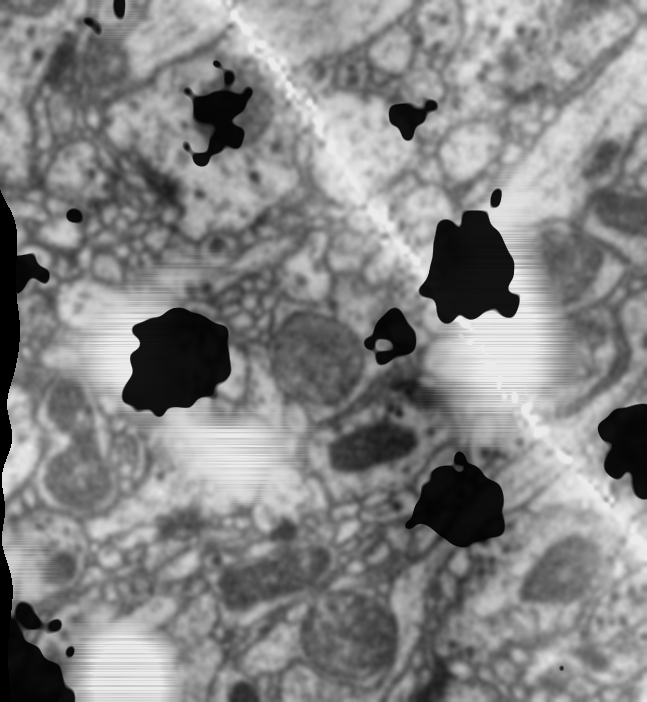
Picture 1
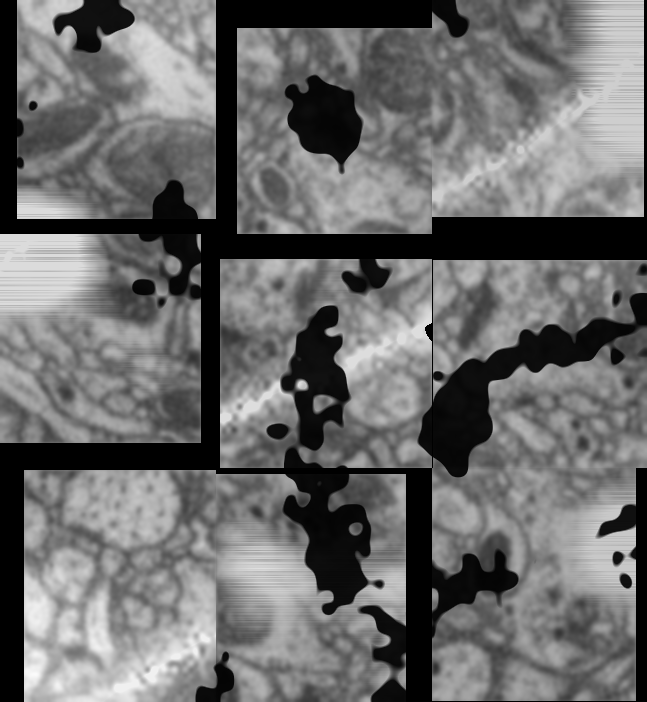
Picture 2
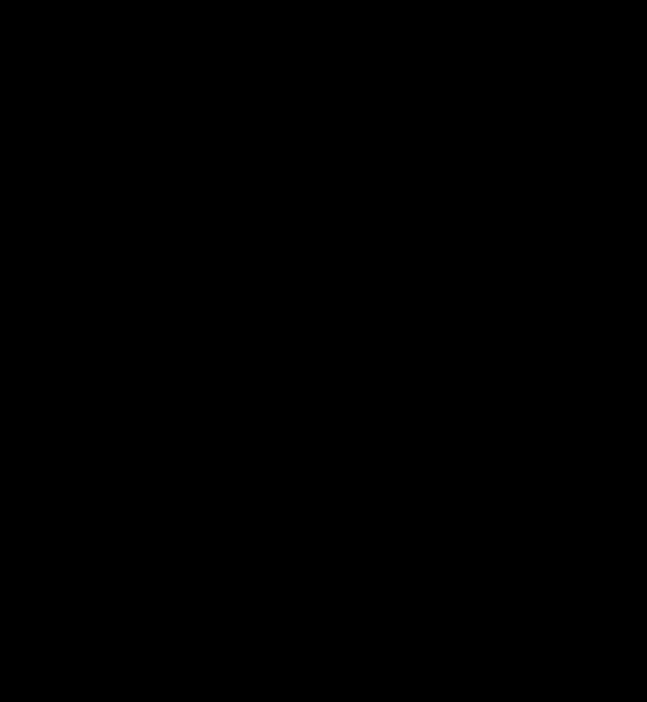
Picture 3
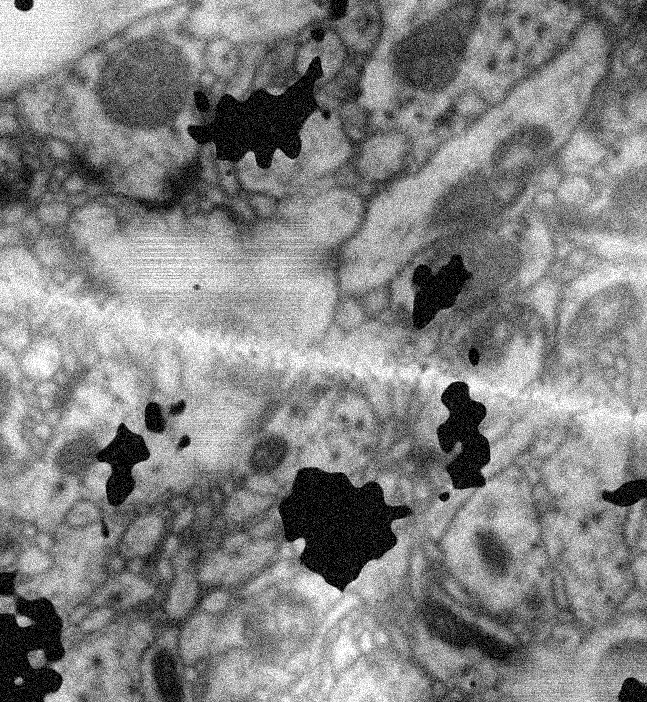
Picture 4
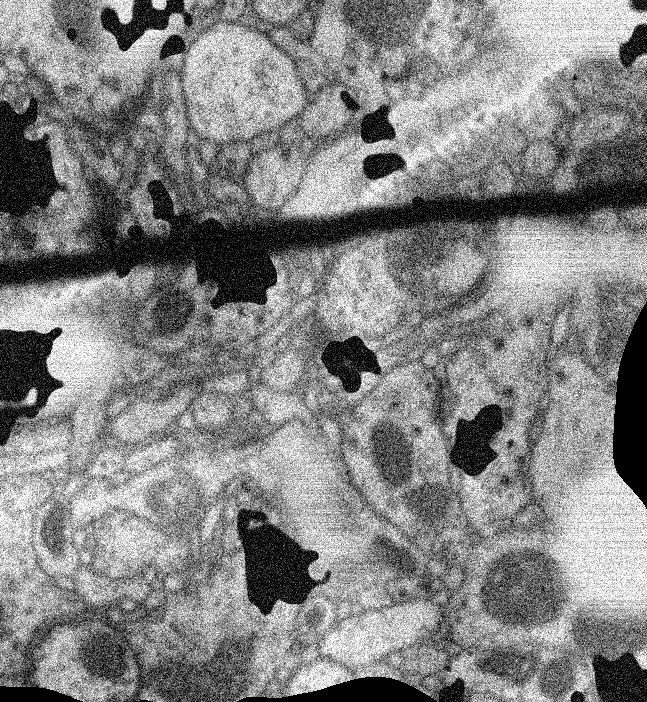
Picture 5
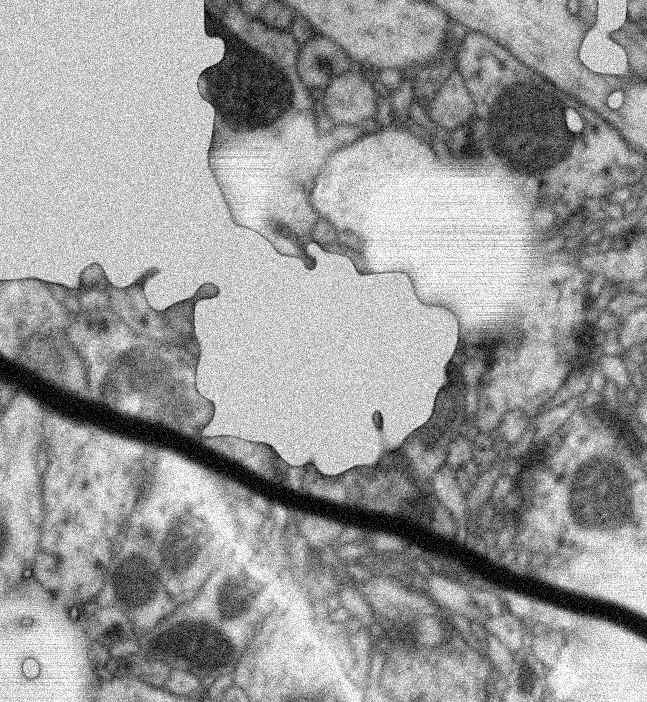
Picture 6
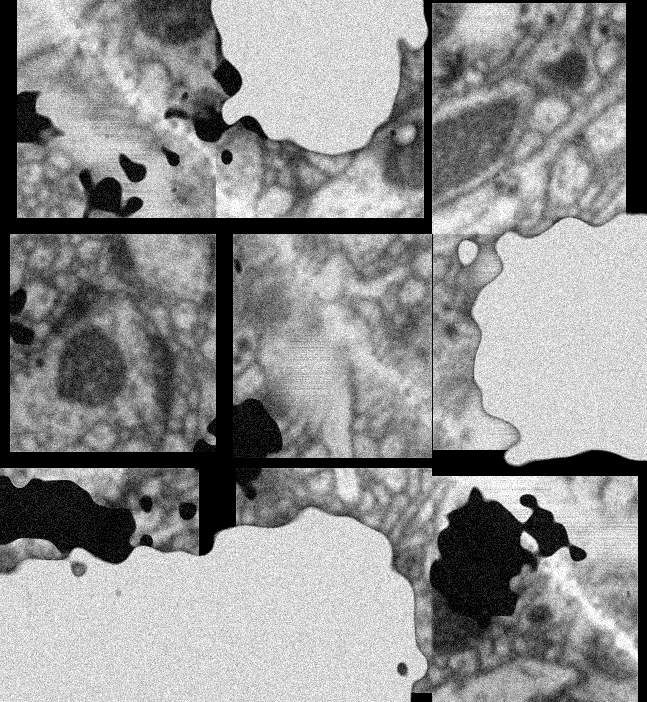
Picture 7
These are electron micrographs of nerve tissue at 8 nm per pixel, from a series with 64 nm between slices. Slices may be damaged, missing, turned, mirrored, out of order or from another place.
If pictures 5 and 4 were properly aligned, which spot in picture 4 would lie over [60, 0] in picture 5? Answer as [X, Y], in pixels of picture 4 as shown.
[103, 85]

